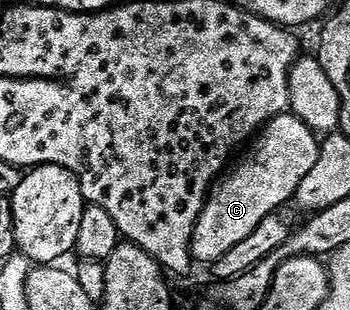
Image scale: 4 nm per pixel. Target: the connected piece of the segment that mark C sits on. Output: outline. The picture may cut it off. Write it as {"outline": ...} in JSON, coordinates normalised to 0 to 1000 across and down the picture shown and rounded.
{"outline":[[[831,365],[791,371],[757,400],[711,481],[700,516],[677,542],[669,535],[597,619],[586,671],[574,677],[551,755],[551,832],[566,852],[603,855],[626,842],[637,816],[660,816],[683,777],[717,765],[751,700],[800,684],[803,665],[846,632],[866,571],[900,545],[900,519],[917,503],[909,439]]]}

